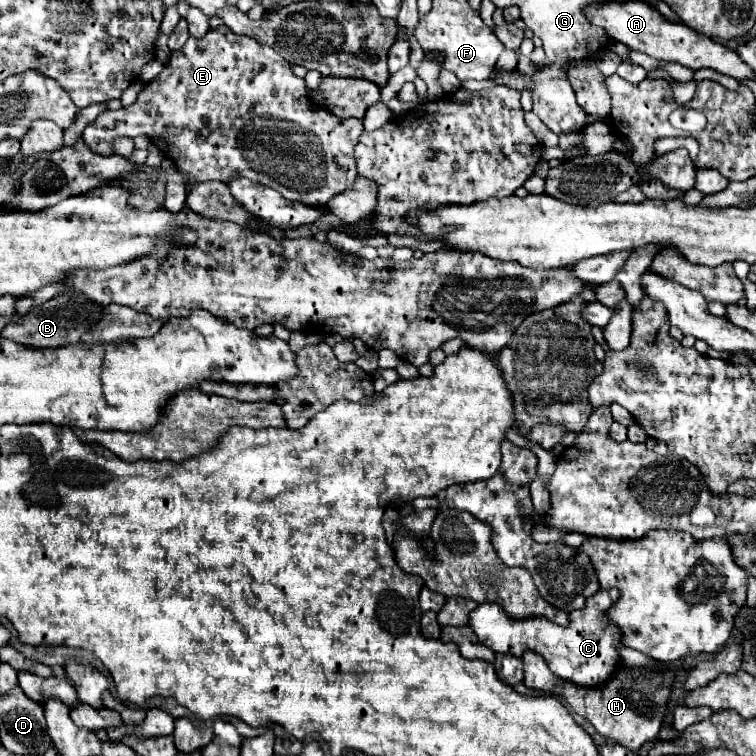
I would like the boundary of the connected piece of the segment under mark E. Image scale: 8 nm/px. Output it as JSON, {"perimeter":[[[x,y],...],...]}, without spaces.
{"perimeter":[[[222,25],[218,29],[210,29],[204,39],[190,37],[180,51],[172,53],[160,77],[140,91],[134,105],[100,113],[96,121],[84,129],[82,137],[98,155],[112,155],[116,135],[132,139],[146,135],[166,157],[174,161],[180,173],[188,175],[190,183],[228,183],[238,177],[248,177],[250,181],[276,189],[286,199],[320,209],[328,203],[328,199],[352,187],[352,181],[358,175],[354,147],[362,131],[364,125],[358,119],[340,121],[316,105],[308,97],[304,79],[298,79],[290,71],[290,63],[274,53],[272,47],[264,47],[256,43],[256,39],[248,39],[244,35],[234,35]]]}

